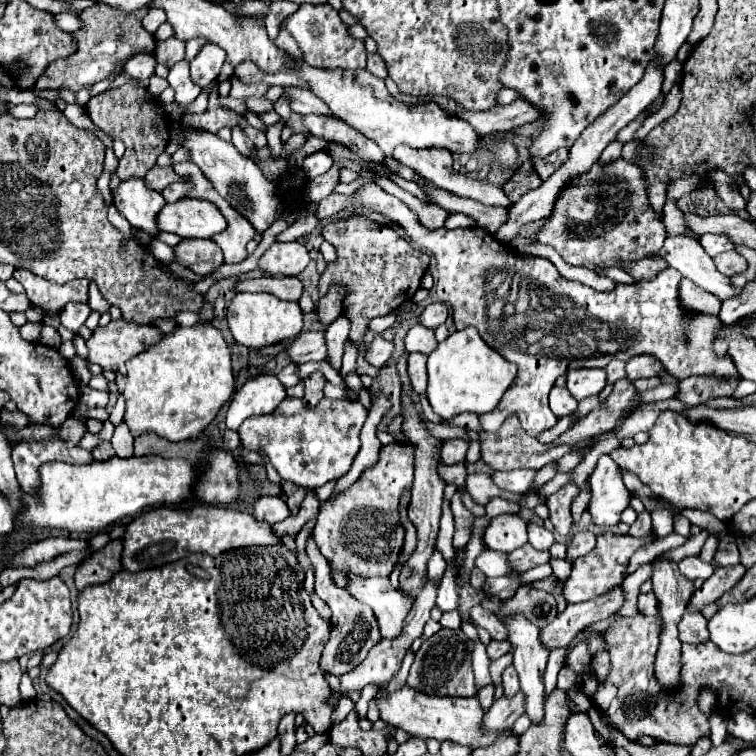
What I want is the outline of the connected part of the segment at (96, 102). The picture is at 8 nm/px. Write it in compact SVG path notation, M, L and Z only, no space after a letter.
M136 80L92 96L86 104L86 114L110 138L118 138L126 144L126 152L118 164L120 180L130 176L144 178L168 144L168 114L156 102L146 100L146 86Z

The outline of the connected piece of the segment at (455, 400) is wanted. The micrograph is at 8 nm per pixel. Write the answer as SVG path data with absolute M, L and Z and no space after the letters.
M474 328L456 330L428 354L428 388L426 396L434 412L452 418L460 412L484 414L496 408L506 388L516 376L516 364L496 354Z

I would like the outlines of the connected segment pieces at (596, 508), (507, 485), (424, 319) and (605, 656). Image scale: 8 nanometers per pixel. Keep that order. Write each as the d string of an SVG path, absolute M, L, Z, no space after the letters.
M600 456L596 468L590 476L590 492L592 492L592 498L590 498L588 510L592 514L594 524L618 524L620 522L620 512L628 506L628 500L630 500L632 494L622 484L620 468L610 456Z
M510 470L510 472L492 472L490 478L500 490L522 494L534 484L534 474L536 470Z
M432 302L428 304L422 314L420 314L420 324L426 328L436 328L440 324L444 324L448 318L448 308L442 302Z
M607 651L600 653L592 661L592 667L594 668L596 677L600 680L604 680L609 672L609 669L610 669L609 653Z

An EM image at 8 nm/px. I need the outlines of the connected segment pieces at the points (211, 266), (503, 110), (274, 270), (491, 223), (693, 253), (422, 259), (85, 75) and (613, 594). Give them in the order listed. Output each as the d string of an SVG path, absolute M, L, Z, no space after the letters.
M184 238L174 246L174 260L200 276L214 272L224 262L222 250L214 242L194 238Z
M518 98L508 106L496 106L490 108L488 112L466 112L460 110L458 112L460 118L464 118L466 122L470 122L470 126L478 132L478 134L496 134L496 132L508 132L514 130L518 126L524 126L528 122L534 122L542 116L542 112L530 104L526 104L526 100Z
M274 242L260 258L258 268L270 276L298 276L308 266L308 250L300 242Z
M416 182L420 186L420 190L426 194L426 198L430 198L432 202L440 204L442 208L450 210L450 212L462 212L470 218L474 218L478 222L480 228L488 230L490 234L494 234L494 230L500 226L500 222L506 220L506 208L502 206L482 206L480 202L474 202L472 198L458 198L452 194L446 194L442 188L434 186L432 182Z
M678 234L668 236L662 250L658 250L670 268L678 270L684 278L692 280L696 286L704 288L706 292L716 294L720 300L726 300L740 292L730 284L730 278L720 274L712 262L712 258L702 250L700 242L692 236Z
M364 218L328 224L322 228L322 236L336 248L336 260L330 262L320 276L318 294L326 296L332 286L346 288L342 298L342 316L350 320L348 338L360 344L364 342L364 334L372 318L386 316L414 298L420 288L420 280L428 270L428 254L410 246L392 228Z
M94 4L78 14L82 28L72 32L78 44L78 52L70 54L70 58L58 58L58 62L50 62L46 66L46 74L38 78L36 88L68 88L78 92L80 88L88 88L100 80L108 80L118 62L128 60L134 54L154 54L156 40L150 32L142 28L142 18L146 16L146 8L134 10L132 14L122 14L112 10L106 4Z
M616 586L614 590L586 602L578 604L568 604L562 614L556 616L554 622L542 628L542 640L546 646L556 648L556 646L568 646L570 638L574 638L580 630L588 628L590 624L610 618L620 610L624 604L624 590L622 586Z

